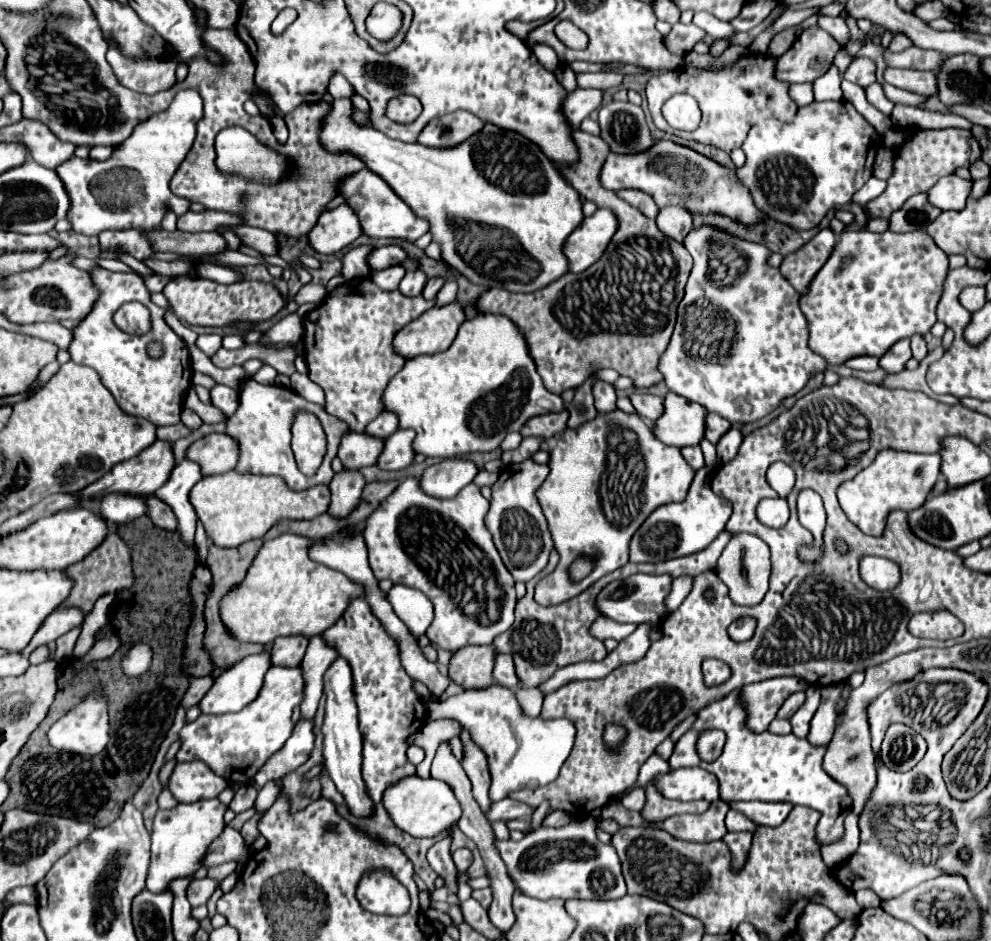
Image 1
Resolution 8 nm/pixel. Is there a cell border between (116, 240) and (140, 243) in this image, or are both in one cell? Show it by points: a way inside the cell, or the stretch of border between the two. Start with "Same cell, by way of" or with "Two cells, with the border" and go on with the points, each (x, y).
Same cell, by way of (128, 237)

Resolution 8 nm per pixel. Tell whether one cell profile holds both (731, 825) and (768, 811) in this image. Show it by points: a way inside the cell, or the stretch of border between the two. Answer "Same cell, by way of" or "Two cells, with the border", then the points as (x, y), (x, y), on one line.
Two cells, with the border (731, 808), (735, 809), (736, 811), (740, 811), (741, 814), (744, 813), (744, 815), (748, 817), (748, 819), (751, 822), (754, 822), (755, 825)

